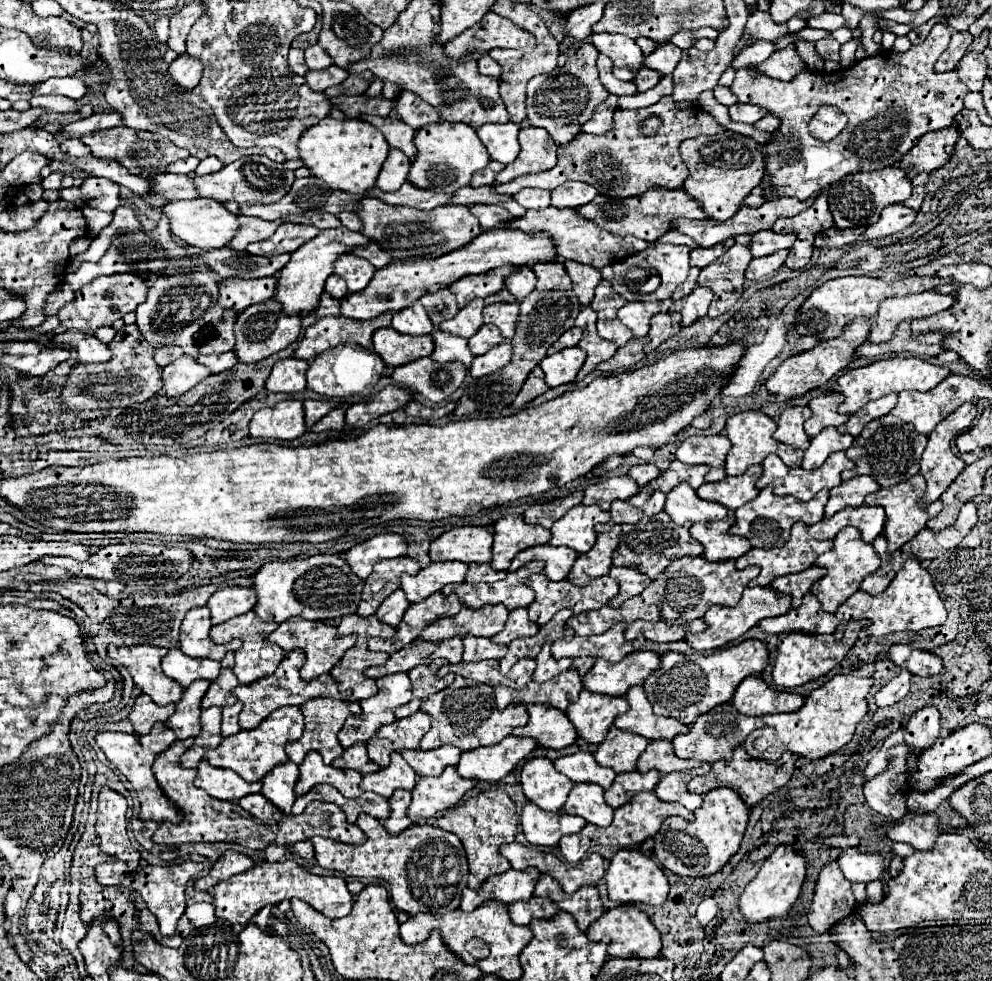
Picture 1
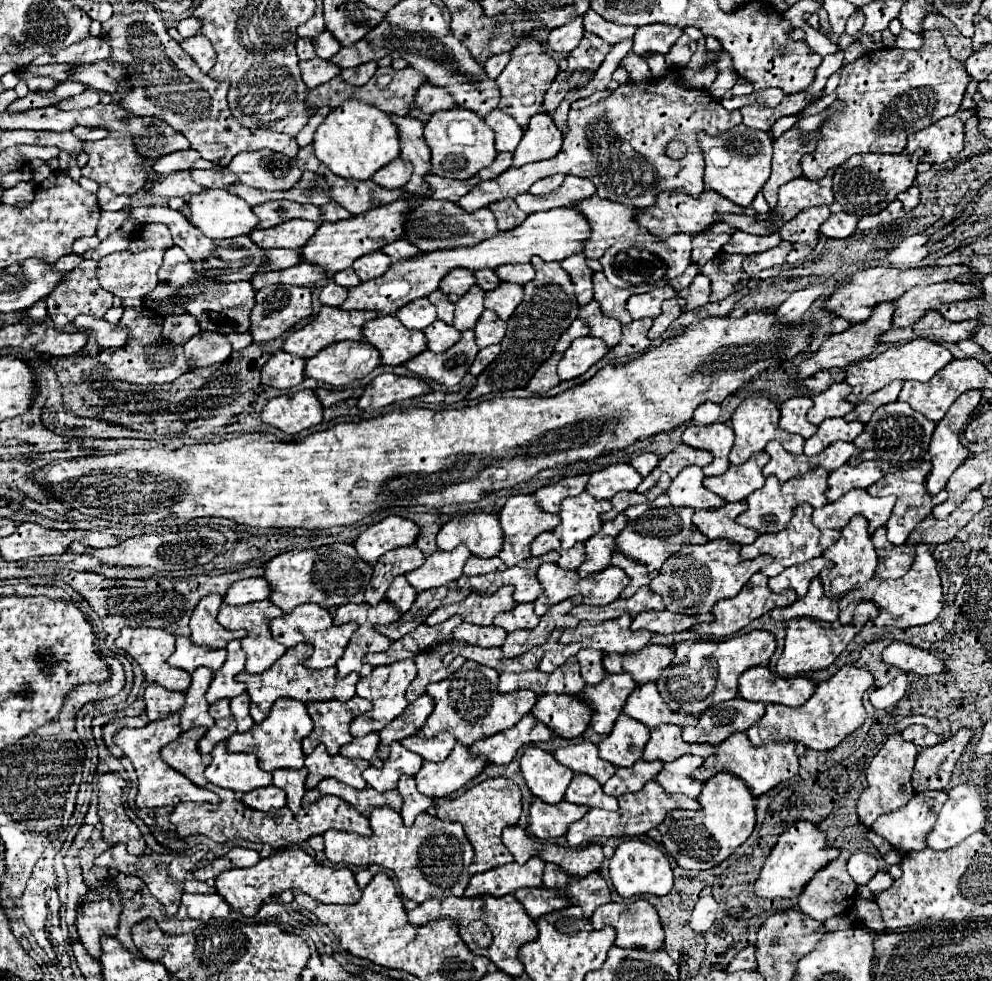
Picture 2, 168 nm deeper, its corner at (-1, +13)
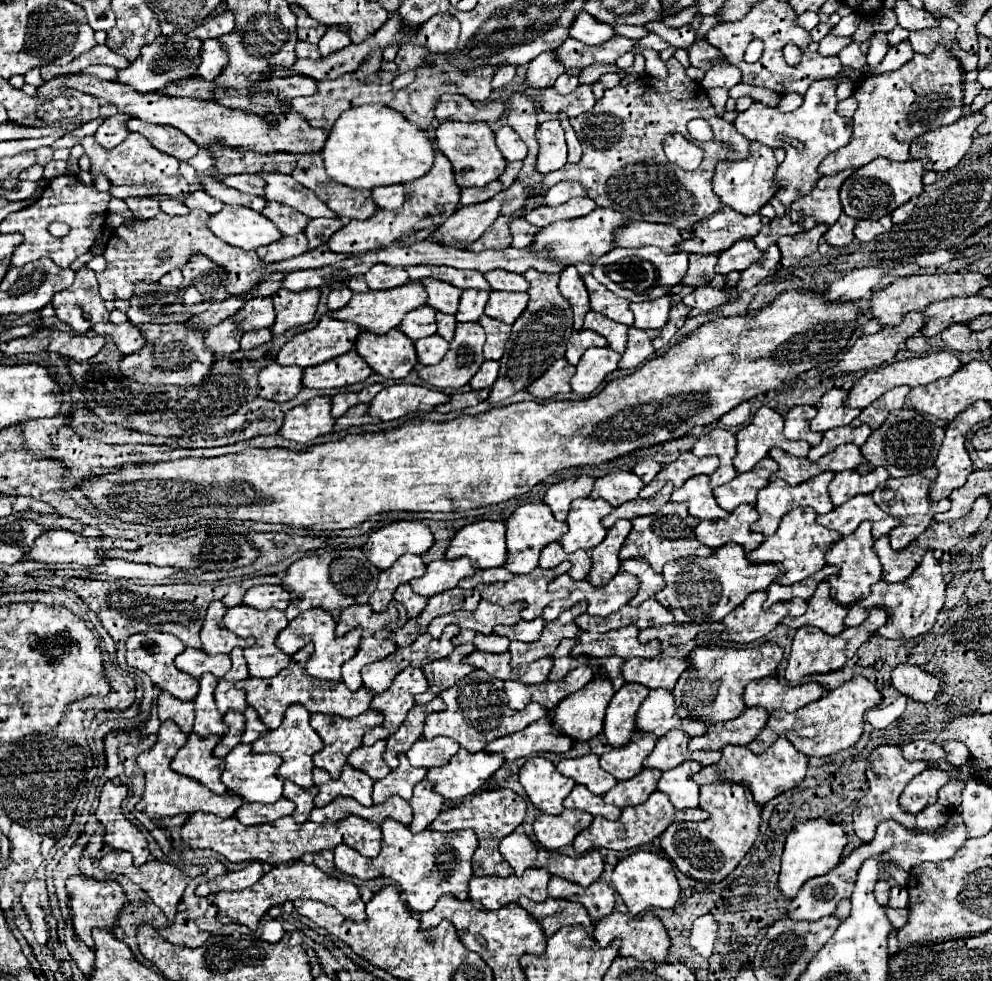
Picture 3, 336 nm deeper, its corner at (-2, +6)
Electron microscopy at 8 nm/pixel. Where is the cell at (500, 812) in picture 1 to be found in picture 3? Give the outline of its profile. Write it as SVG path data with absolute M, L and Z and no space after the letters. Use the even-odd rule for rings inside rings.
M498 788L498 790L482 790L474 794L472 798L464 800L462 804L456 804L452 808L446 808L438 814L438 818L432 822L430 830L436 832L454 832L454 830L464 830L472 828L478 836L478 848L472 858L473 875L475 876L512 876L514 870L512 866L502 858L498 852L498 844L504 836L512 834L522 822L526 814L526 802L512 790L508 788Z

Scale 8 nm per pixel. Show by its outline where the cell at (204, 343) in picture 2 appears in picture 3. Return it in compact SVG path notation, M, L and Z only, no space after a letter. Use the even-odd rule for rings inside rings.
M226 318L208 330L206 344L216 354L216 358L222 358L222 356L234 354L240 348L242 334L244 330L232 318Z

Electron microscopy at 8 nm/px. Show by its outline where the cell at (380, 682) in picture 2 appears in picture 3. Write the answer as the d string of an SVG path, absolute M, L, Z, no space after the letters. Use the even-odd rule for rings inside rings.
M408 666L408 670L402 670L384 694L374 696L372 708L384 714L384 724L378 728L372 728L364 736L364 744L372 746L374 742L386 740L388 736L392 736L402 726L408 712L416 704L414 696L426 690L428 690L428 680L420 668Z

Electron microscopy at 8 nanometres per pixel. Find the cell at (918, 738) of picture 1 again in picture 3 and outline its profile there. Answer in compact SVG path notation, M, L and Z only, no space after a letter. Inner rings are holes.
M916 740L910 744L902 746L902 756L908 762L916 762L916 760L926 760L926 762L940 762L946 758L944 748L936 746L934 742L926 742L926 740Z

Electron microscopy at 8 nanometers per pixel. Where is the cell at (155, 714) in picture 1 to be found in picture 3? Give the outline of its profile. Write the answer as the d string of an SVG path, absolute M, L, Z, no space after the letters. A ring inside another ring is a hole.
M162 692L158 698L158 718L160 722L174 720L184 734L192 734L194 726L194 702L182 702L176 696Z

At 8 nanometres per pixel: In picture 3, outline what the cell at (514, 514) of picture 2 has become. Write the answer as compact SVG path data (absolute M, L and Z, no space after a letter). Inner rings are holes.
M544 502L538 504L522 504L518 506L512 516L506 520L506 544L508 544L508 560L506 568L512 574L528 574L538 566L538 558L544 546L558 542L568 532L568 524L554 518L550 508Z

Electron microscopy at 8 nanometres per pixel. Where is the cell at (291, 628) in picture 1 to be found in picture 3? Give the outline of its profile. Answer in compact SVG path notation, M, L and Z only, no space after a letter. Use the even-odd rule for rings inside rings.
M312 608L306 612L300 612L276 638L276 646L286 652L286 654L294 654L300 648L304 648L306 644L314 644L314 654L308 660L308 674L312 678L320 678L320 680L340 680L340 668L346 660L350 660L358 648L360 648L360 638L362 638L362 628L354 628L352 632L348 632L346 636L338 638L334 634L336 630L336 622L332 618L330 612L324 612L322 608Z

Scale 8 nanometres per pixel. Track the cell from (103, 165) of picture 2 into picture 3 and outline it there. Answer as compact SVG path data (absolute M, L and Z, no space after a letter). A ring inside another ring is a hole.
M130 132L128 138L118 144L116 148L108 150L104 146L100 146L94 136L84 136L82 140L84 152L88 154L88 158L92 160L92 172L104 172L112 184L144 184L144 186L154 186L158 196L170 196L170 198L180 198L184 194L188 194L192 188L190 184L182 178L180 170L178 170L178 160L156 150L144 136L140 136L138 132Z

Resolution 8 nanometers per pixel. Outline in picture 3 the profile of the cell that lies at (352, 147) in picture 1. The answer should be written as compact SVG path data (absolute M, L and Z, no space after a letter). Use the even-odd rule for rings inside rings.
M366 104L344 112L322 150L328 176L350 188L372 190L376 186L408 184L422 178L434 164L436 148L428 132L406 120L394 108L382 104Z

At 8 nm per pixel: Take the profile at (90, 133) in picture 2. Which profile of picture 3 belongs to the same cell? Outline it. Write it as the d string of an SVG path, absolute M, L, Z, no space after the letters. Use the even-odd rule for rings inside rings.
M118 112L116 116L112 116L112 118L108 118L108 120L104 120L104 122L100 124L100 128L98 128L98 132L94 134L94 138L96 138L104 148L114 148L114 146L118 146L118 144L130 134L130 130L126 128L126 122L128 122L130 118L132 118L130 114Z

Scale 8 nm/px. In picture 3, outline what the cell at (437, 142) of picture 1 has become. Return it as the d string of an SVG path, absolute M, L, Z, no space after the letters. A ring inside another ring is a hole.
M442 122L436 130L436 148L452 162L456 182L460 182L462 188L482 188L498 180L508 164L496 146L492 128L484 122Z

